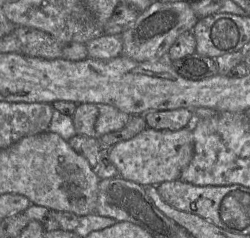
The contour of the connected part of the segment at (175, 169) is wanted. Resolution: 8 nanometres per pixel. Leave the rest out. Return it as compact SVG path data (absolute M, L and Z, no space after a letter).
M190 127L177 131L146 128L135 137L113 145L110 160L118 169L118 177L149 187L179 179L183 169L191 162L193 154L194 138Z

